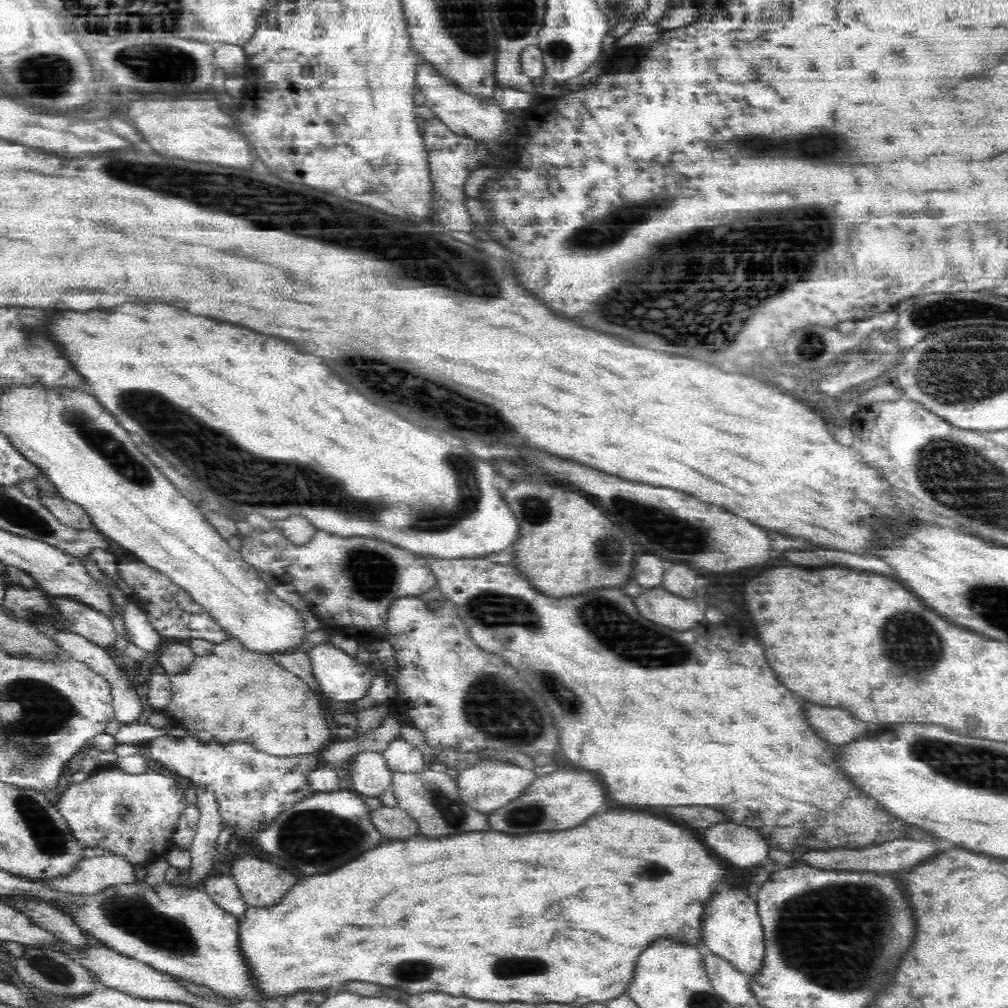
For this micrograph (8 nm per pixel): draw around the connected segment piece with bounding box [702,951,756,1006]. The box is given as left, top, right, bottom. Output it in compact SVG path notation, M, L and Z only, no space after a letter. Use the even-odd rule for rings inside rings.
M703 951L702 958L712 988L726 1000L726 1003L742 1006L756 1004L753 997L750 996L749 986L746 984L750 974L742 973L729 960L717 954Z

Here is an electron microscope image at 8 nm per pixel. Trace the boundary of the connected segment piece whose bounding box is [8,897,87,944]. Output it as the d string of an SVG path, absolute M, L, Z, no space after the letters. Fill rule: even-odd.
M10 897L8 907L30 919L34 925L52 932L69 944L87 944L86 936L78 927L72 926L72 921L54 907L44 901L33 901L24 897Z

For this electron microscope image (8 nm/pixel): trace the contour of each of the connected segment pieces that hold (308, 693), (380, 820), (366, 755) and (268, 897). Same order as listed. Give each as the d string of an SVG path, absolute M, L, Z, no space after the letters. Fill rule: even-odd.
M232 638L223 646L214 645L210 656L197 657L194 668L186 675L170 678L171 699L165 712L172 726L184 728L188 737L196 737L198 732L210 732L218 743L244 741L256 750L274 756L298 756L316 754L330 746L332 738L328 728L322 728L320 722L310 722L314 714L294 712L296 702L302 698L314 698L310 687L296 673L278 664L274 658L252 654L242 643Z
M399 806L372 811L371 817L374 826L387 840L420 835L418 823Z
M359 752L351 758L349 789L365 797L379 797L392 782L392 771L388 769L381 753Z
M242 856L231 870L236 888L248 907L260 907L276 903L284 892L296 884L296 878L288 870L254 856Z

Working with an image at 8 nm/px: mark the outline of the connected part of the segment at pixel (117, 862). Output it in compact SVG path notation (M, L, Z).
M111 853L108 856L84 857L74 875L47 885L78 894L96 892L108 884L132 884L135 881L133 864L119 854Z

